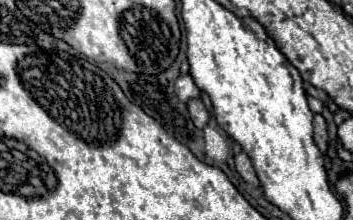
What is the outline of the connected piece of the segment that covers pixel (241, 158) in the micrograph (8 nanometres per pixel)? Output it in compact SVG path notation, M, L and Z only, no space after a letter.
M245 152L235 154L235 168L237 168L237 172L241 174L241 178L243 178L245 182L249 182L249 184L253 184L253 186L259 186L259 180L257 180L257 176L255 176L253 164L251 164L251 160L249 160L249 156L247 156Z

